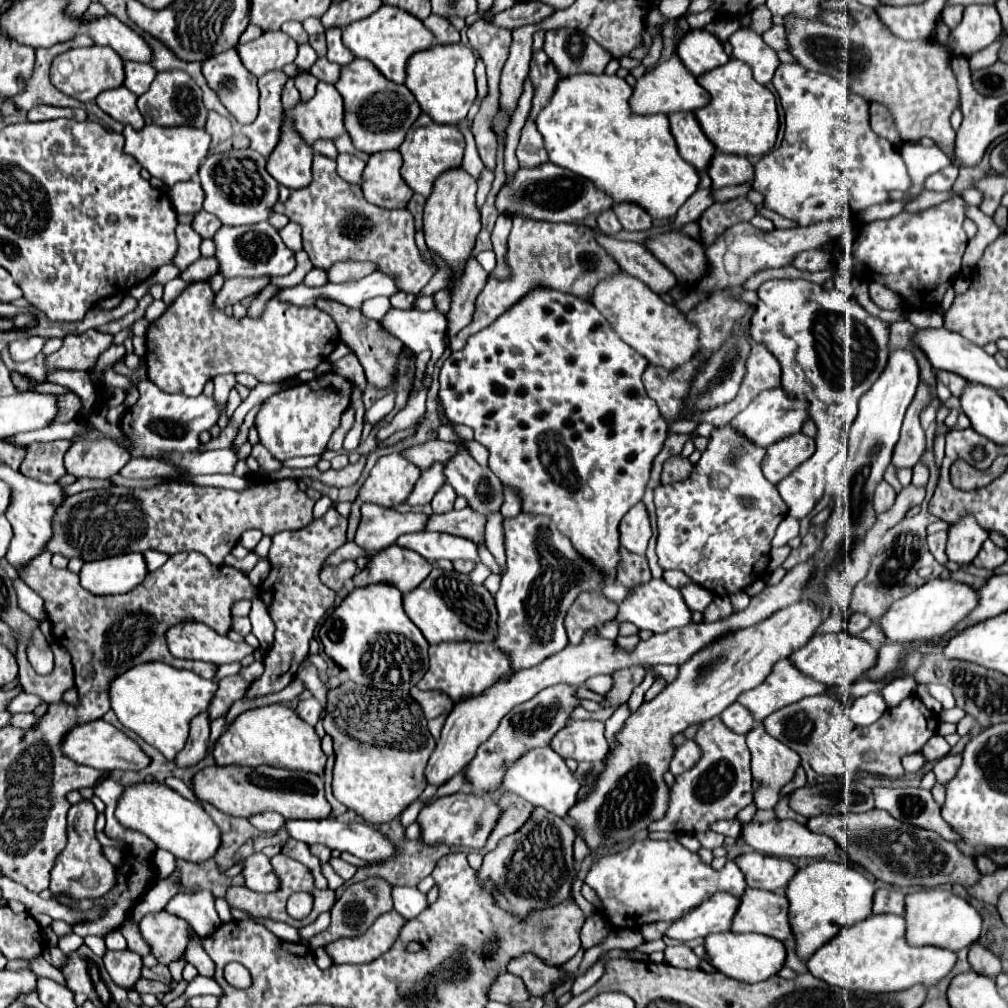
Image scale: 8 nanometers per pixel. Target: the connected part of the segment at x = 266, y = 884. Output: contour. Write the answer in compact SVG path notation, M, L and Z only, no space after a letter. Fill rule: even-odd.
M253 854L249 856L243 868L243 876L245 876L245 884L249 890L255 892L275 892L279 888L279 878L273 872L273 866L269 862L269 858L265 854Z

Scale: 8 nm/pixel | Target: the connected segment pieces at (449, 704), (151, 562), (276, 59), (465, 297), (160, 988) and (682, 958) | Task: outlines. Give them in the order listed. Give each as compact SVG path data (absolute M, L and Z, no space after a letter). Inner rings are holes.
M413 688L411 694L415 694L415 698L421 704L427 720L435 718L437 714L445 714L445 712L449 712L453 708L453 700L445 692L437 692L437 690L423 692L419 688Z
M147 550L147 552L143 552L143 558L145 558L145 562L147 562L147 570L153 572L153 570L157 570L159 566L163 566L169 556L167 556L167 554L161 554L161 552L155 552L155 550Z
M265 32L257 40L237 46L243 66L253 76L263 76L269 70L281 70L297 56L297 42L285 32Z
M471 258L465 266L465 274L453 284L453 300L449 310L449 336L455 336L465 328L475 312L475 300L487 282L487 272Z
M141 978L139 982L137 982L137 986L135 986L141 994L159 994L159 992L163 992L163 994L167 994L167 992L171 992L173 988L171 986L167 986L167 984L161 984L161 982L153 982L153 980L145 980L145 978Z
M665 948L665 964L675 968L689 968L699 970L701 958L697 958L691 948Z

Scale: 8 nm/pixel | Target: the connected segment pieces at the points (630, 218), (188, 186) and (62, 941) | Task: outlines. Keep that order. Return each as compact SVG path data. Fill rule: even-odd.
M621 204L621 206L613 206L613 212L617 214L623 230L627 232L641 232L651 228L649 214L645 214L645 210L639 210L639 206Z
M187 180L187 182L177 182L171 188L171 202L177 214L197 214L203 208L203 190L197 180Z
M67 934L67 936L61 936L59 938L59 948L65 952L65 954L71 954L73 950L79 950L83 946L83 938L77 936L77 934Z

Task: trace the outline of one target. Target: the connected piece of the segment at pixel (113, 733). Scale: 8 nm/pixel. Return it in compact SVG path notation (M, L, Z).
M97 720L97 722L89 722L85 726L77 726L73 732L67 734L65 742L63 742L63 752L75 760L77 764L85 764L97 770L143 770L151 758L139 748L139 744L135 740L131 740L125 732L117 730L115 726L111 726L105 720Z

